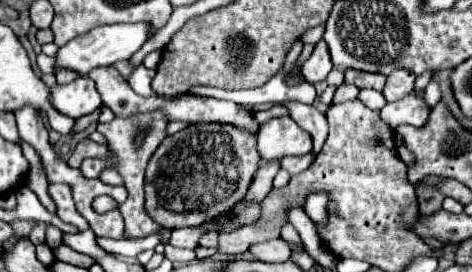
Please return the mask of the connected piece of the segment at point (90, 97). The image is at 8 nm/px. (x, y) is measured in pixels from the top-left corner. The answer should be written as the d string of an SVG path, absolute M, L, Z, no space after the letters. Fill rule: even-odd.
M43 74L41 80L51 88L51 100L57 110L71 118L79 118L97 110L103 102L89 76L79 76L67 86L57 86L53 74Z

